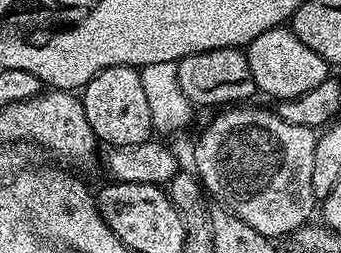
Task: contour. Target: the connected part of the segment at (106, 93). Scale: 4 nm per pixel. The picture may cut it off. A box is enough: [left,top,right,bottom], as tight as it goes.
[81,66,153,147]

